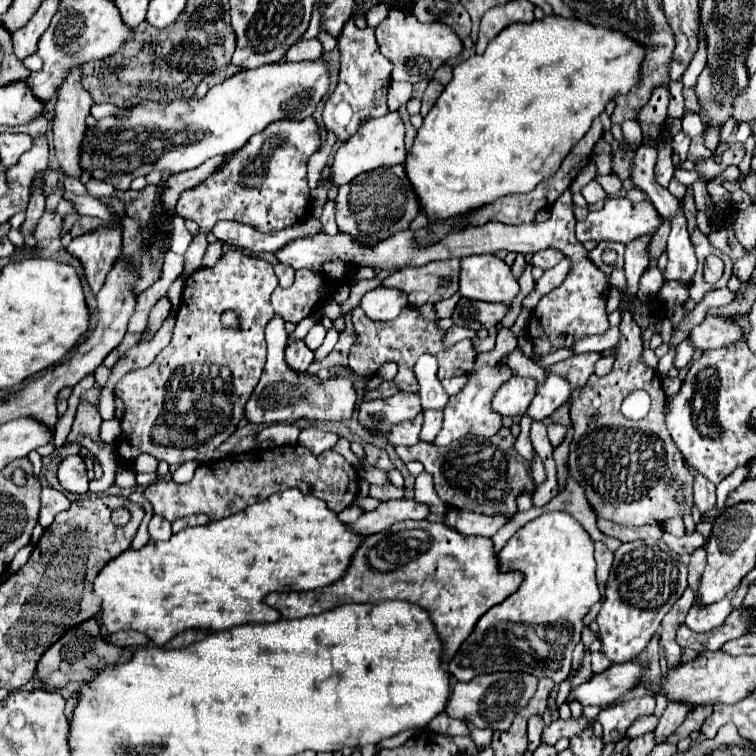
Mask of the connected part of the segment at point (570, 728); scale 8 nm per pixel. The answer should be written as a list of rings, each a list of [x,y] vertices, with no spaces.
[[[571,717],[571,719],[557,719],[553,721],[545,731],[543,731],[543,739],[549,743],[549,745],[555,745],[555,741],[559,739],[571,739],[575,735],[581,735],[581,731],[585,731],[585,727],[593,727],[595,721],[593,719],[587,719],[587,717]]]

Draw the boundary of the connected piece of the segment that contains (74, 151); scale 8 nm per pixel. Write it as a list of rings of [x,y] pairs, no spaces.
[[[73,69],[69,73],[69,77],[61,83],[59,87],[59,101],[55,105],[55,117],[53,117],[53,149],[55,149],[55,157],[61,165],[63,175],[81,177],[81,163],[77,163],[77,155],[81,155],[81,137],[85,137],[87,131],[87,117],[89,117],[89,109],[93,105],[91,95],[83,89],[83,85],[79,83],[81,77],[81,69]]]

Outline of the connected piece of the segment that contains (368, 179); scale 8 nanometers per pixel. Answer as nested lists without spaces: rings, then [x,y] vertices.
[[[403,165],[381,167],[369,173],[355,177],[353,181],[339,187],[337,195],[337,225],[339,231],[357,237],[359,241],[367,241],[367,245],[377,243],[397,231],[403,231],[411,225],[411,221],[419,215],[421,205],[409,177],[405,175]]]

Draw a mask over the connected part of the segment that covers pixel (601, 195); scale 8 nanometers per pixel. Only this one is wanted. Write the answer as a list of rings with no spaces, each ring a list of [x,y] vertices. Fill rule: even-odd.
[[[595,179],[581,189],[581,195],[585,197],[585,201],[587,201],[589,205],[593,205],[593,203],[597,203],[597,201],[603,201],[603,199],[607,197],[607,193],[603,191],[603,187],[601,187]]]

